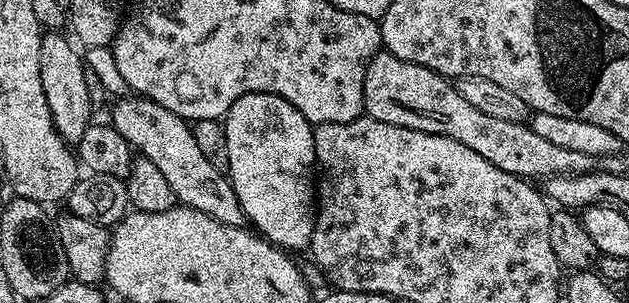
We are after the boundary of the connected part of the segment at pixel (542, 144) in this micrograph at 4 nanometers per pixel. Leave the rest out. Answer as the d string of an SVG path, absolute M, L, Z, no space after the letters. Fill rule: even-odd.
M384 49L372 56L365 65L363 97L364 114L368 118L387 121L387 125L399 125L403 129L449 135L455 141L467 145L467 149L475 149L479 157L487 157L491 165L518 175L521 179L544 181L566 173L582 175L596 171L599 167L595 157L587 157L587 153L574 153L572 149L562 149L560 145L550 145L525 123L502 121L482 113L460 96L456 86L446 76L423 65L403 61Z

